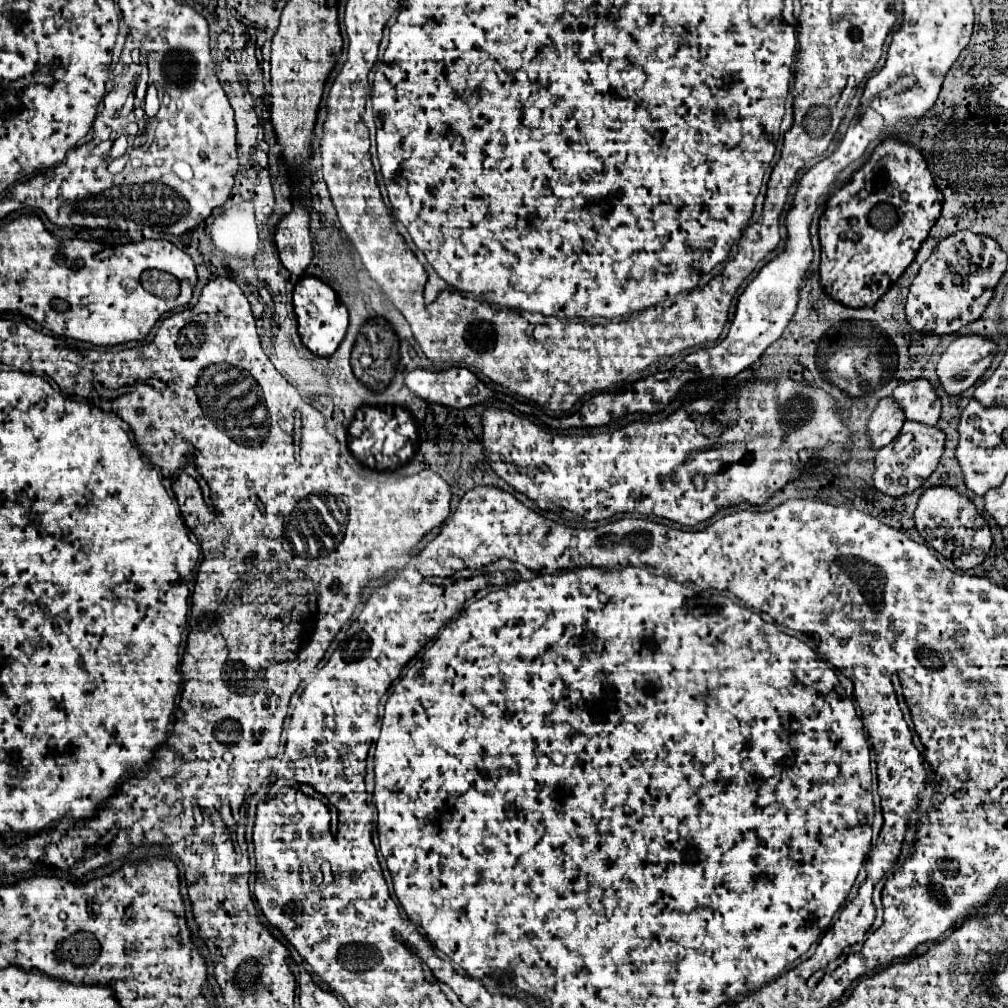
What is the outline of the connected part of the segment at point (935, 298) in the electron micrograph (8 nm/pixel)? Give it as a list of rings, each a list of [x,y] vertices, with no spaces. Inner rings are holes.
[[[958,231],[946,239],[940,241],[936,251],[928,257],[928,261],[922,263],[918,275],[914,277],[908,299],[906,299],[906,321],[914,331],[926,333],[926,335],[948,335],[958,333],[964,325],[970,321],[976,321],[982,311],[986,309],[988,301],[994,295],[994,287],[1002,273],[1006,271],[1006,255],[998,247],[996,241],[984,235],[976,235],[972,231]]]

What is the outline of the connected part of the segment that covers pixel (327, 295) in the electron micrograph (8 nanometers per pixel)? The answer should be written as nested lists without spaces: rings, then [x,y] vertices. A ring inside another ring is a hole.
[[[302,277],[294,289],[294,313],[298,319],[298,333],[302,343],[320,357],[334,355],[338,345],[346,337],[348,329],[348,311],[338,299],[338,295],[316,277]]]

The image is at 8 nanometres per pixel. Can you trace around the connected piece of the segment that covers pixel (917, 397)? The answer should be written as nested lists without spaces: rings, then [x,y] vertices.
[[[914,379],[908,383],[898,385],[890,399],[902,409],[906,421],[924,423],[934,427],[940,417],[940,399],[934,393],[930,381],[926,379]]]

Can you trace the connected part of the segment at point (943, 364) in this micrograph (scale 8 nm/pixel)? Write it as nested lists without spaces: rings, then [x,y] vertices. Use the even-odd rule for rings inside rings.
[[[978,335],[954,339],[940,355],[936,375],[948,395],[960,395],[972,387],[992,363],[996,345]]]

